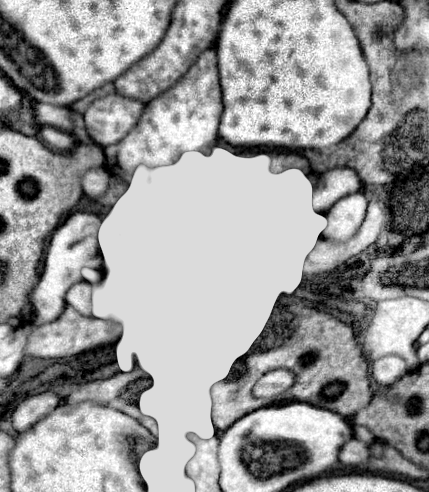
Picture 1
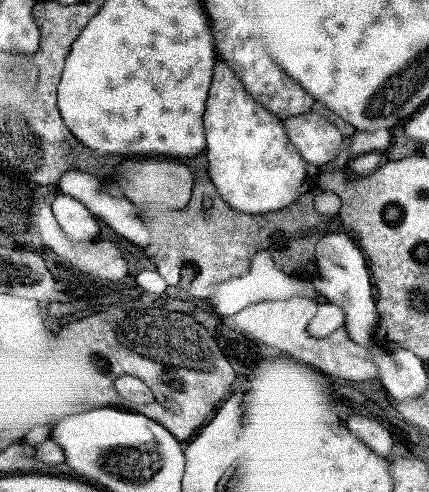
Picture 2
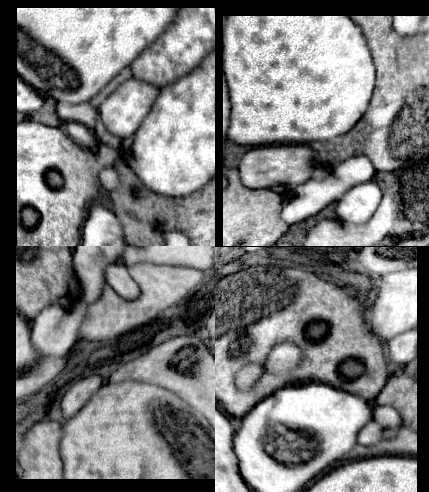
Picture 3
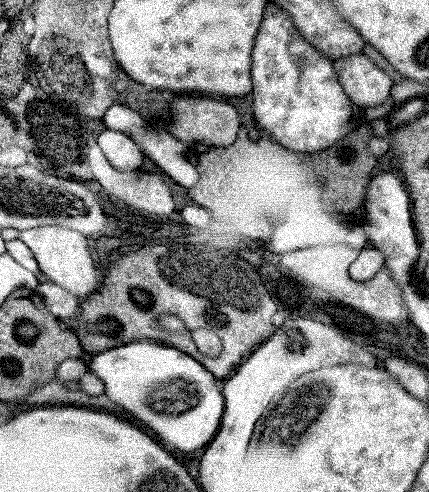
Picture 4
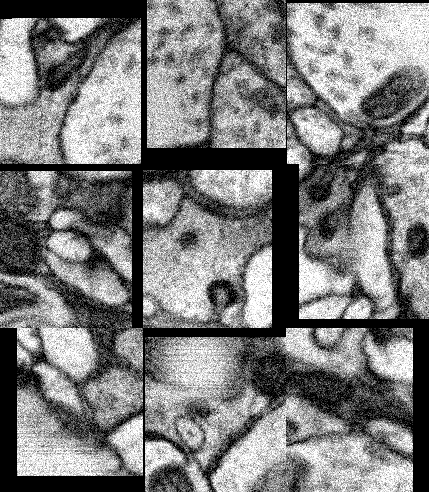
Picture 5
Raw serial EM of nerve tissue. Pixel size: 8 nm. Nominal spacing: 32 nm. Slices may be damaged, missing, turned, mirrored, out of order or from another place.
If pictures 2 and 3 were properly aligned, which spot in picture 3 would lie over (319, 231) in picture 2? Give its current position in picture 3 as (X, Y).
(120, 211)

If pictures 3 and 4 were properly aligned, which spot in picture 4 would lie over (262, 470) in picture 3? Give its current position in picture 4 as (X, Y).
(199, 423)

